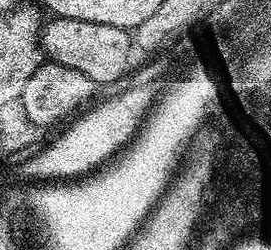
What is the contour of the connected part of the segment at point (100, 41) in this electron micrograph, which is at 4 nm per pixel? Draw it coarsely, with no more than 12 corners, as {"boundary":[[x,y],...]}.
{"boundary":[[62,16],[39,37],[54,64],[113,84],[129,68],[132,35]]}

